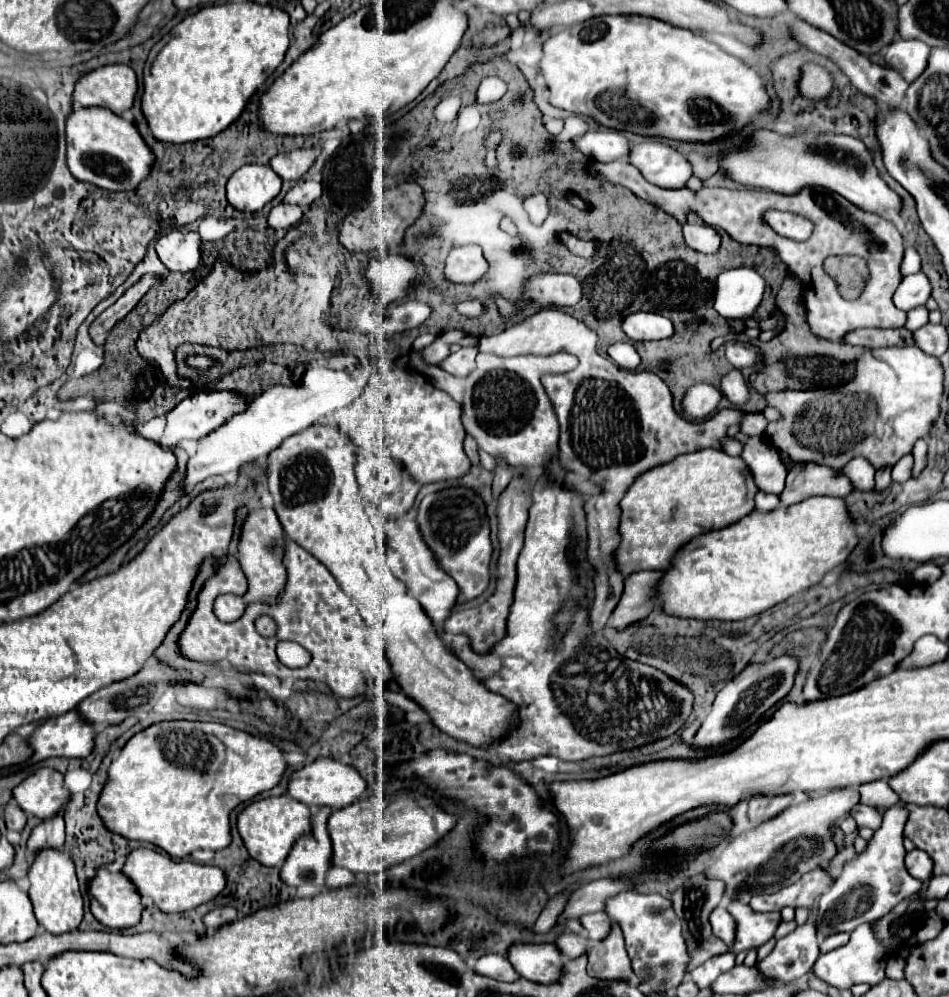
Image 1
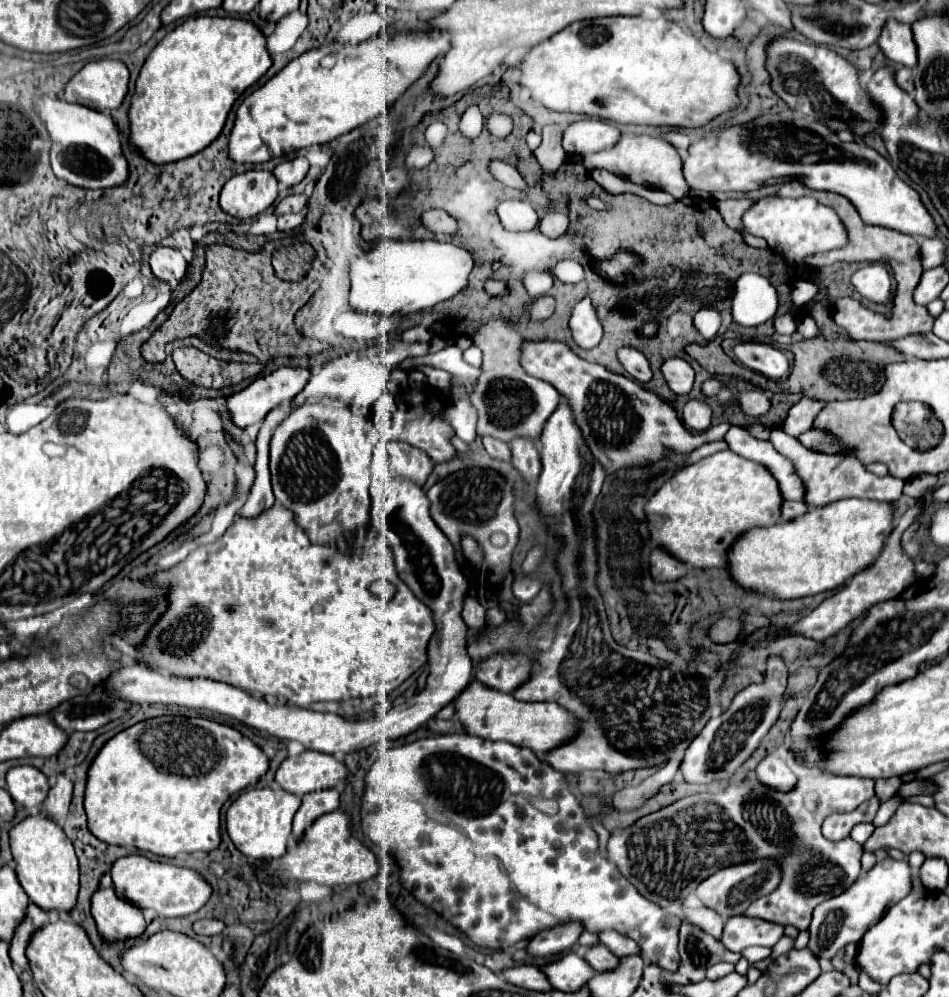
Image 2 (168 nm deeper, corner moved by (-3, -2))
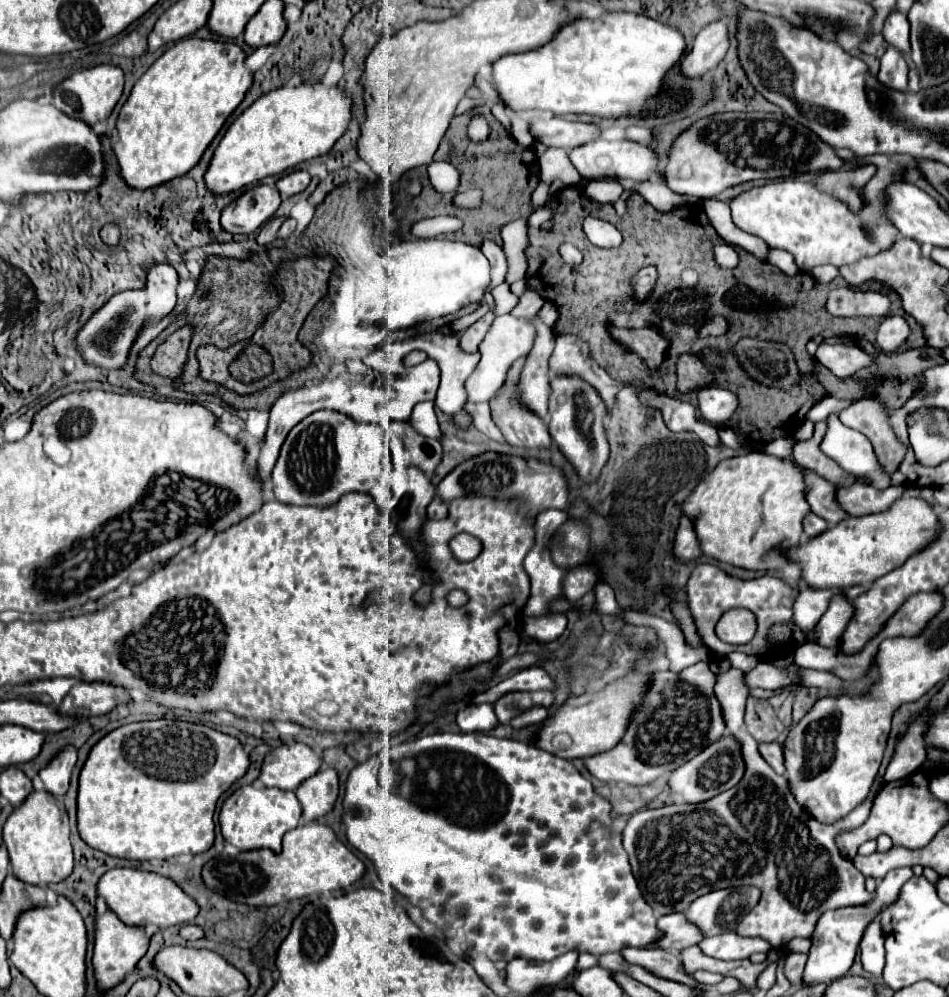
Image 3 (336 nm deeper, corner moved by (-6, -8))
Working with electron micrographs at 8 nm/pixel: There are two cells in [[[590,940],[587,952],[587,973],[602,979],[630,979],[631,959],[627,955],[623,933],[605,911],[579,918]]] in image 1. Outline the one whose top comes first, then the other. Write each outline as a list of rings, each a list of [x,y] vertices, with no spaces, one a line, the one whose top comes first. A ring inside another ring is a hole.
[[[605,911],[582,915],[579,921],[582,923],[584,933],[590,943],[600,942],[610,931],[611,920]]]
[[[611,921],[609,933],[600,942],[590,943],[587,952],[587,973],[602,979],[630,979],[631,959],[627,955],[623,933]]]

